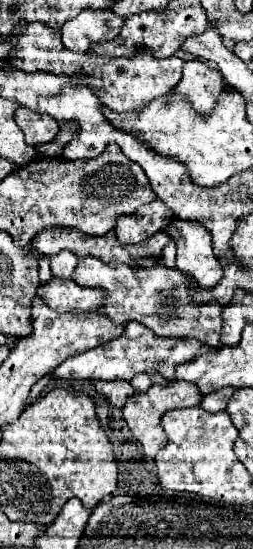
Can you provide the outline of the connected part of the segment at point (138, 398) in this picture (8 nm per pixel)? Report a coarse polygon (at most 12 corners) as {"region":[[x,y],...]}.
{"region":[[192,382],[150,386],[124,406],[132,438],[150,458],[166,446],[162,416],[200,406]]}

